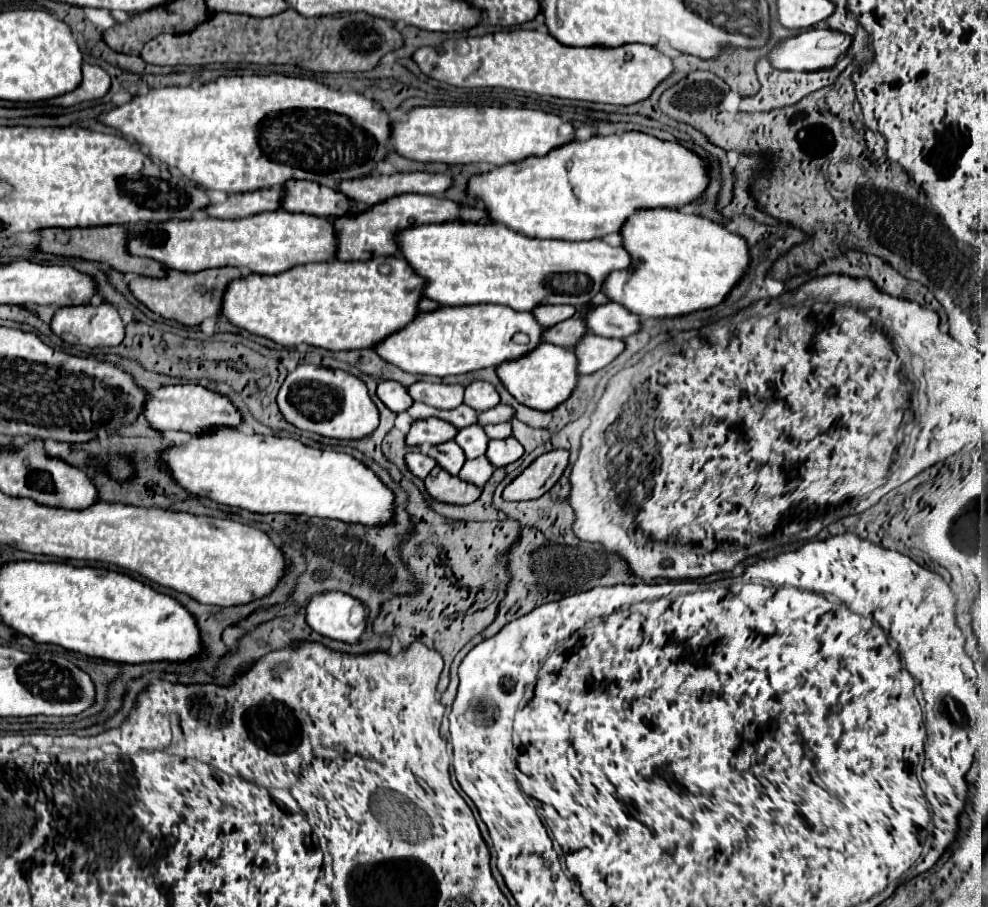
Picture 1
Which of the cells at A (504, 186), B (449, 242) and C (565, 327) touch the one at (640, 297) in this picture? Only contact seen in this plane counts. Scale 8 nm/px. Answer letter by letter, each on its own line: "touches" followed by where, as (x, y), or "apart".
A: touches (647, 209)
B: touches (623, 269)
C: apart

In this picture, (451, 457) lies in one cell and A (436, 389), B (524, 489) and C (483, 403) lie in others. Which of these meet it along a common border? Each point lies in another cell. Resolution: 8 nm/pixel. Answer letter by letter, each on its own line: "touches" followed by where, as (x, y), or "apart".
A: apart
B: apart
C: apart

